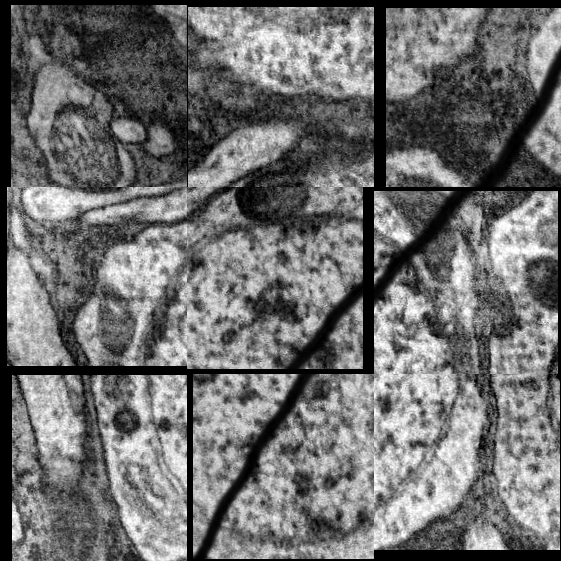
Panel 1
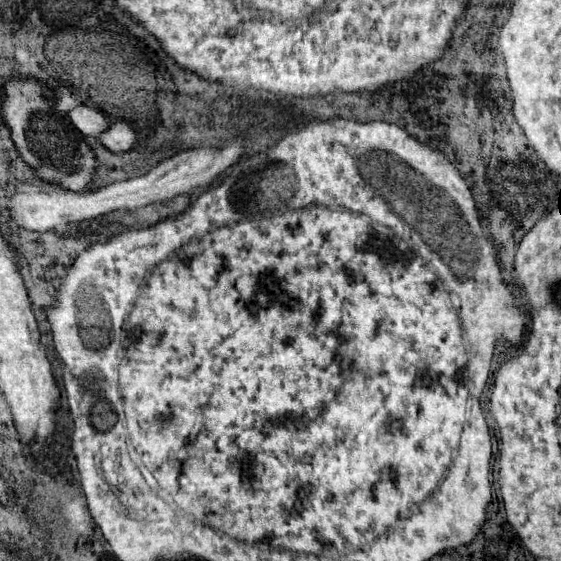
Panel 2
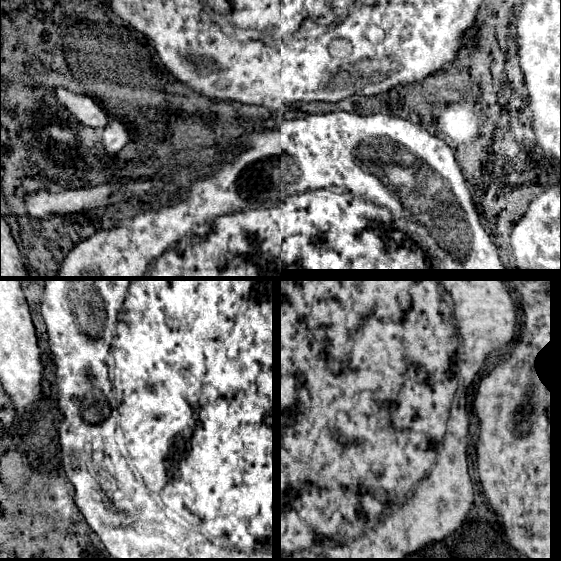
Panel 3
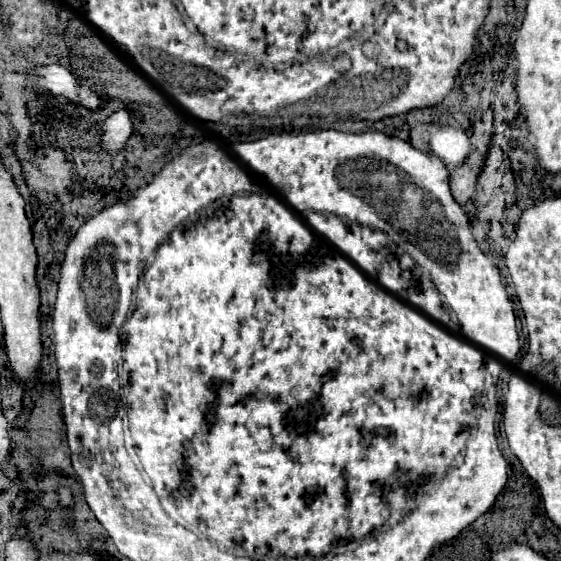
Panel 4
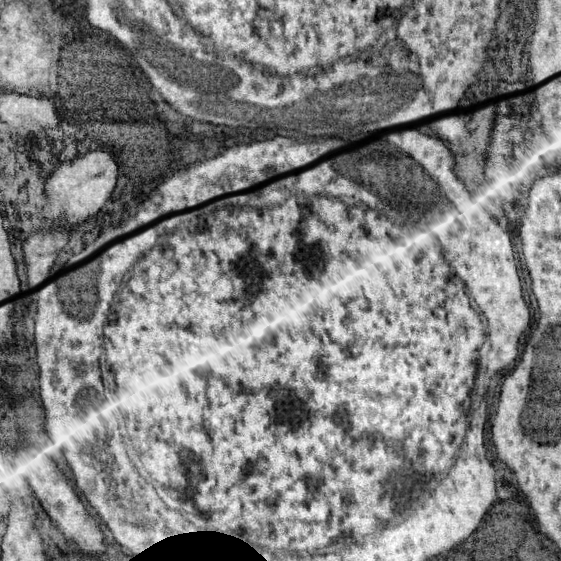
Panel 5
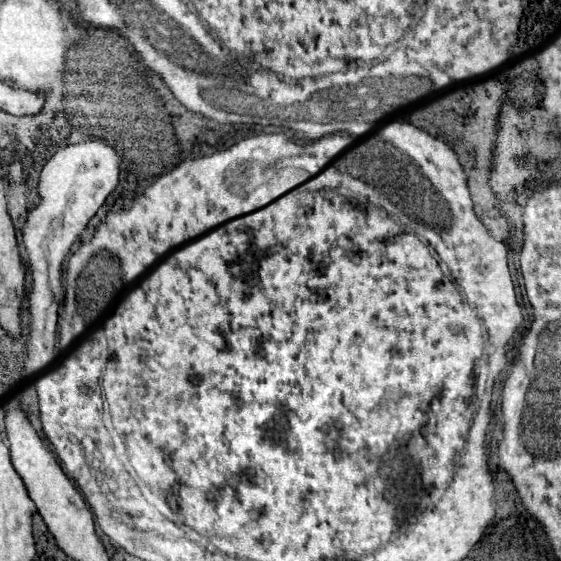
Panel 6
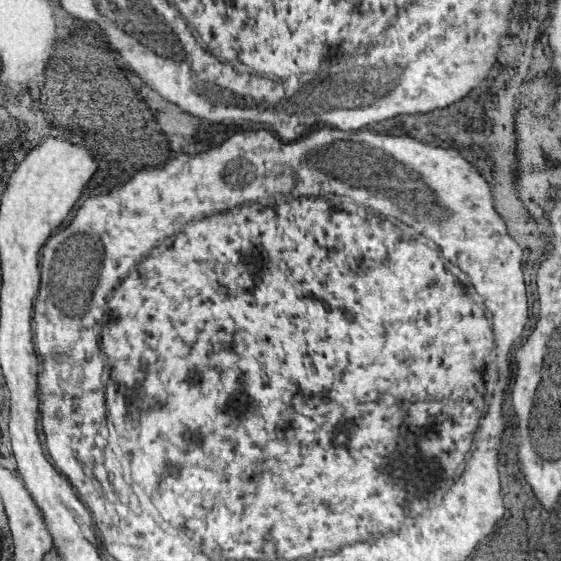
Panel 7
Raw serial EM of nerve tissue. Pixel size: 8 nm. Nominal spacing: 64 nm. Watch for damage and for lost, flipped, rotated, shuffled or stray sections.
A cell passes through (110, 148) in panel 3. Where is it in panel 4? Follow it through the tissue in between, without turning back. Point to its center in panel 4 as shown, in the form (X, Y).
(117, 129)

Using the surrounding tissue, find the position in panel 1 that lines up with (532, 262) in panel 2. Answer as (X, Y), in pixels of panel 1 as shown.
(508, 247)

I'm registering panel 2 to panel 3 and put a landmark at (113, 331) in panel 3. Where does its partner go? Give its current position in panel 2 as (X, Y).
(116, 336)

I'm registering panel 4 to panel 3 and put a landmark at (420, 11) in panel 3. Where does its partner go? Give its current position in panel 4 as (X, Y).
(417, 30)

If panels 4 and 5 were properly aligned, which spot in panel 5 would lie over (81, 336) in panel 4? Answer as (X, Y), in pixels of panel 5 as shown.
(63, 337)

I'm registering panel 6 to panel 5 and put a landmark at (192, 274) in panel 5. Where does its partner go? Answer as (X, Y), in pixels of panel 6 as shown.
(191, 271)

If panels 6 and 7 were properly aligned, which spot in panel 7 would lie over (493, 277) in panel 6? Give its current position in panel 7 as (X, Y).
(509, 281)

